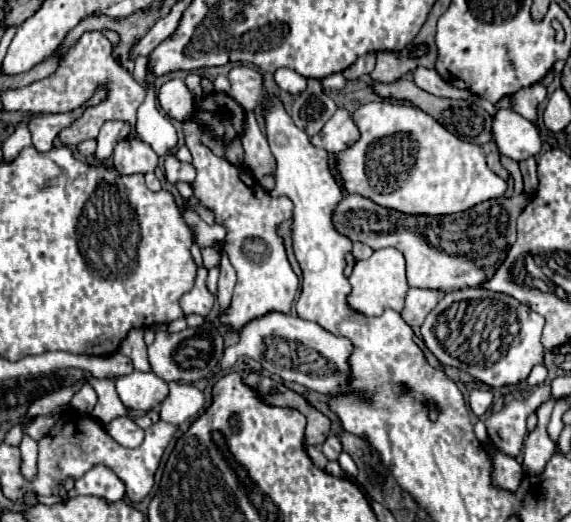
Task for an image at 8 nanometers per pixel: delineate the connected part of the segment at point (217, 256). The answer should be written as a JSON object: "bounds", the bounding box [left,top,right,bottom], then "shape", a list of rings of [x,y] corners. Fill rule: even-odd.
{"bounds":[203,247,221,269],"shape":[[[211,247],[203,249],[203,265],[205,265],[205,269],[219,267],[219,265],[221,265],[221,253],[217,253],[217,251],[211,249]]]}

